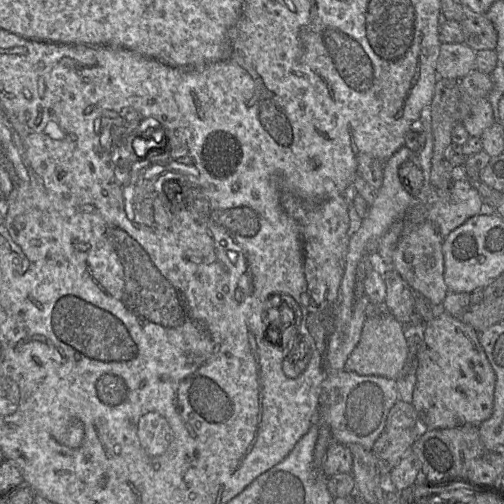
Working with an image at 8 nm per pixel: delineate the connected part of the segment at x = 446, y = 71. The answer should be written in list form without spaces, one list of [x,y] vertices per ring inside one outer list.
[[[442,43],[436,64],[438,78],[462,78],[475,70],[476,51],[465,43]]]

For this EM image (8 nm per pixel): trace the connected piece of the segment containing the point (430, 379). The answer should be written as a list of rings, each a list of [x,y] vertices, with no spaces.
[[[442,311],[425,325],[424,336],[416,354],[416,384],[412,405],[428,429],[478,425],[493,412],[496,376],[479,341],[479,332],[470,325]]]

